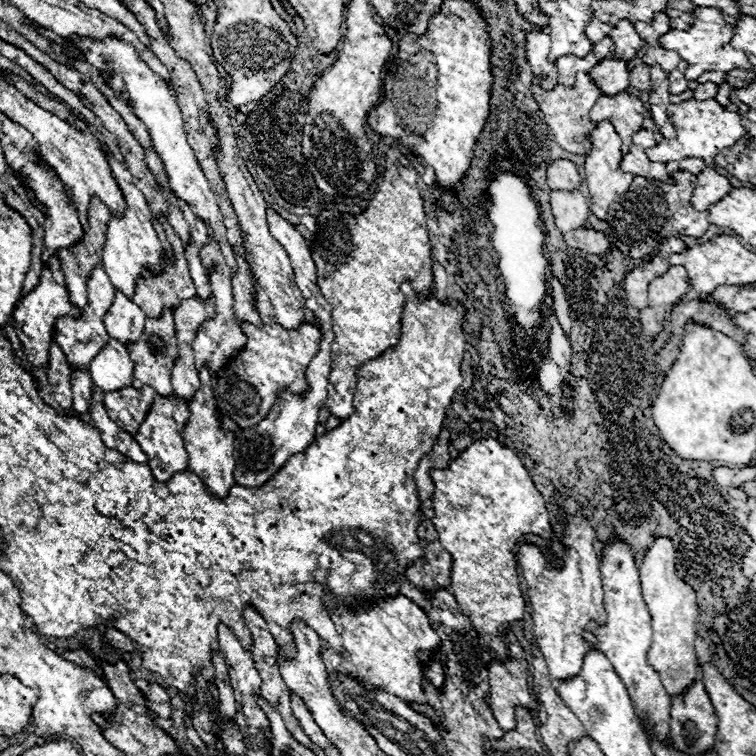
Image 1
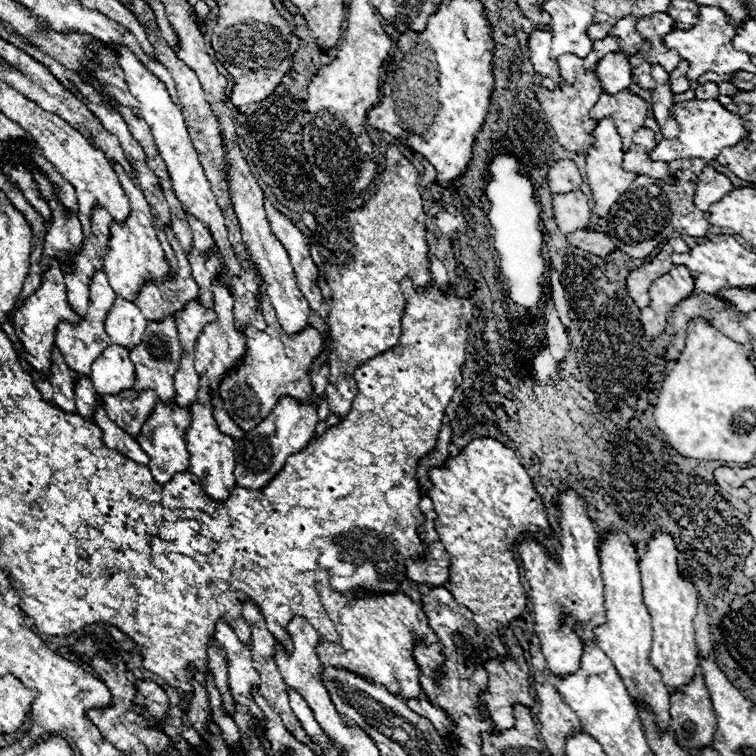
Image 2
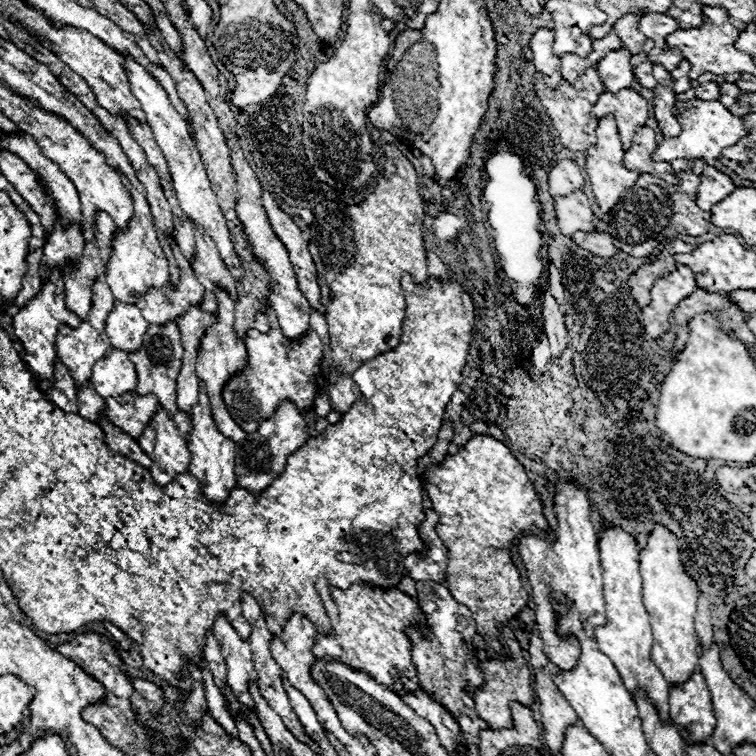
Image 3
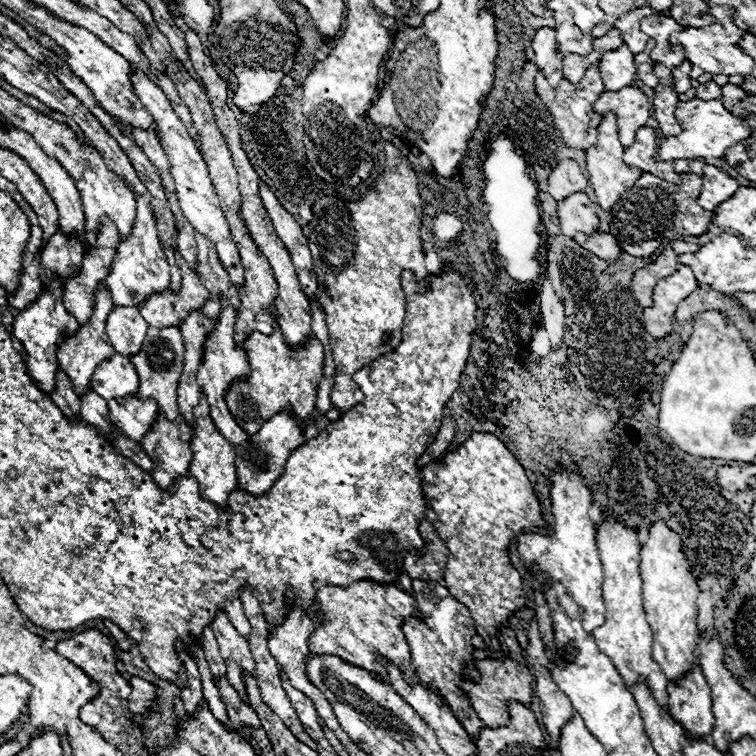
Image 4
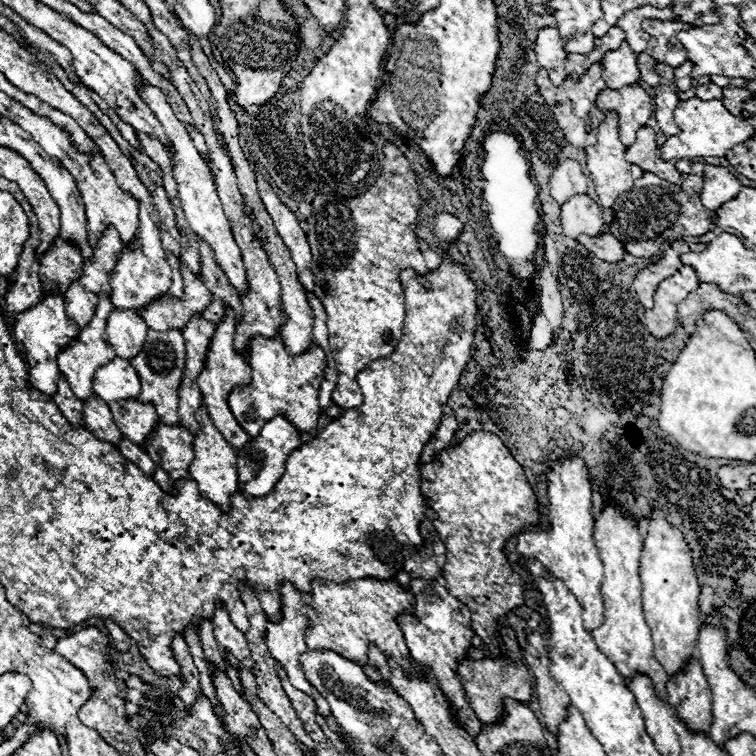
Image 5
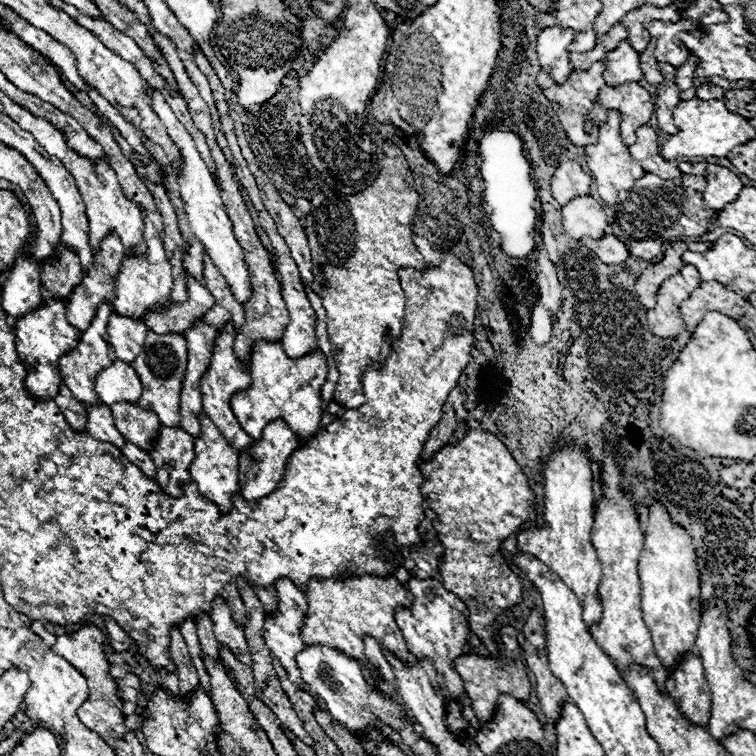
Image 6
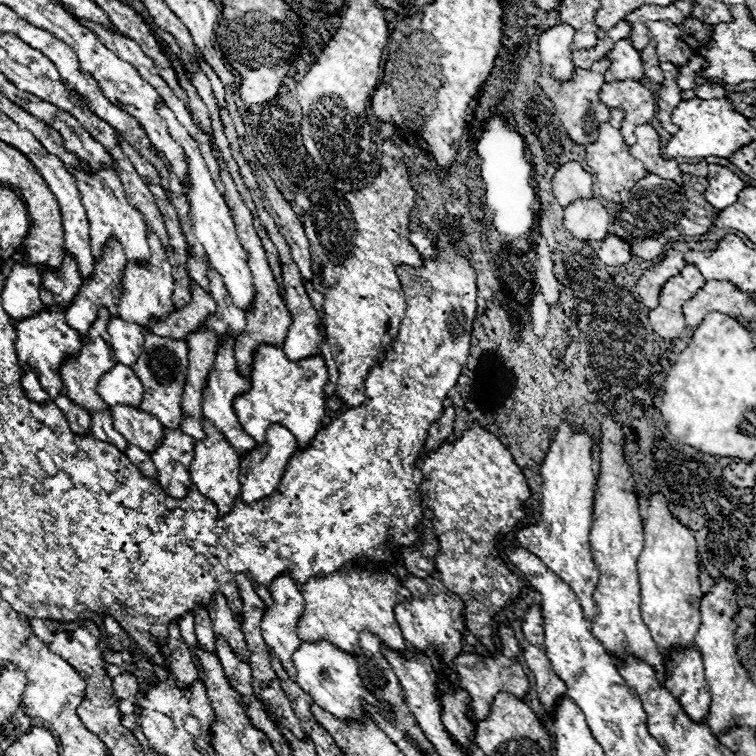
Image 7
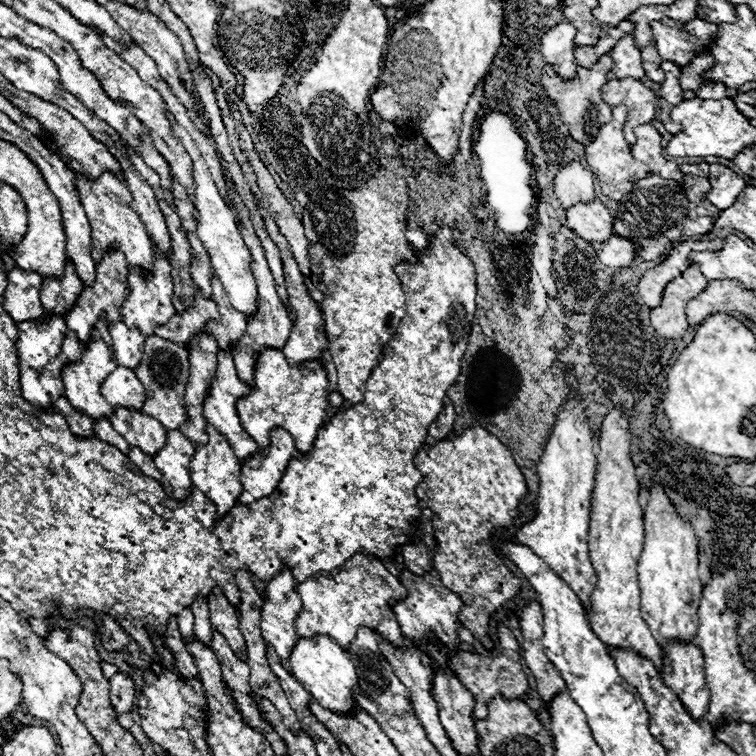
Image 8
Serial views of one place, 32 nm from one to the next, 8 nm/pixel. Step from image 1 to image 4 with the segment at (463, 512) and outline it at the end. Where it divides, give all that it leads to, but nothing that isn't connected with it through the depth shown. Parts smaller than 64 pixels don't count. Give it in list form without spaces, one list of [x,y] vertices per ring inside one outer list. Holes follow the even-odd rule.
[[[482,432],[472,434],[454,452],[446,452],[438,464],[424,466],[422,490],[430,508],[438,514],[438,522],[434,524],[434,528],[450,552],[444,574],[446,588],[458,602],[470,608],[478,634],[488,642],[492,636],[498,634],[500,624],[526,604],[522,578],[508,558],[508,546],[512,538],[516,538],[524,528],[546,528],[540,500],[536,498],[524,468],[512,456],[512,452],[496,436]]]

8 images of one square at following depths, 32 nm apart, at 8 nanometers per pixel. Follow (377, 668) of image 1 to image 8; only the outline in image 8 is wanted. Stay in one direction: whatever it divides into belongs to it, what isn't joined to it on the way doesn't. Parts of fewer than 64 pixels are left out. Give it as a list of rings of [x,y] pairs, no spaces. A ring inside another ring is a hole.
[[[356,554],[344,566],[330,574],[314,574],[302,584],[296,584],[298,594],[304,598],[304,610],[296,618],[296,632],[300,638],[316,638],[328,634],[340,648],[348,648],[356,638],[358,628],[366,626],[392,646],[402,646],[404,636],[394,618],[392,606],[408,596],[408,590],[392,576],[382,562],[368,554]]]

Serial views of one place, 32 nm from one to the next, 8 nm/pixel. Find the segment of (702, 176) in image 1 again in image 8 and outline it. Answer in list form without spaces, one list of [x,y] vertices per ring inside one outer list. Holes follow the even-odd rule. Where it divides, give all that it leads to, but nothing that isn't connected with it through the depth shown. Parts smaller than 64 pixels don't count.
[[[710,164],[710,192],[708,192],[708,202],[716,206],[718,210],[724,210],[732,206],[738,198],[738,194],[746,188],[744,180],[738,178],[736,172],[722,164]]]

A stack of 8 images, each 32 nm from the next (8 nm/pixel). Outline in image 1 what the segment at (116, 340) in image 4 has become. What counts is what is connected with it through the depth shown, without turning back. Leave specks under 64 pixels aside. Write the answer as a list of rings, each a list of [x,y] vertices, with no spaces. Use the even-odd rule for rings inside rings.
[[[116,290],[112,306],[108,314],[104,314],[104,326],[108,326],[108,334],[124,344],[134,342],[144,330],[144,320],[146,316],[140,306],[136,306],[128,296]]]

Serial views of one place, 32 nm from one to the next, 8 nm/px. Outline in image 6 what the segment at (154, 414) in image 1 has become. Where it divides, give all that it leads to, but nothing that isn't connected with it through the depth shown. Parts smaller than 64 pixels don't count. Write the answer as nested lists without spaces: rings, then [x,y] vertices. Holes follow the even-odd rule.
[[[162,426],[158,438],[148,450],[150,458],[156,462],[156,482],[172,496],[182,494],[180,484],[190,480],[190,464],[194,460],[194,438],[184,428]]]

